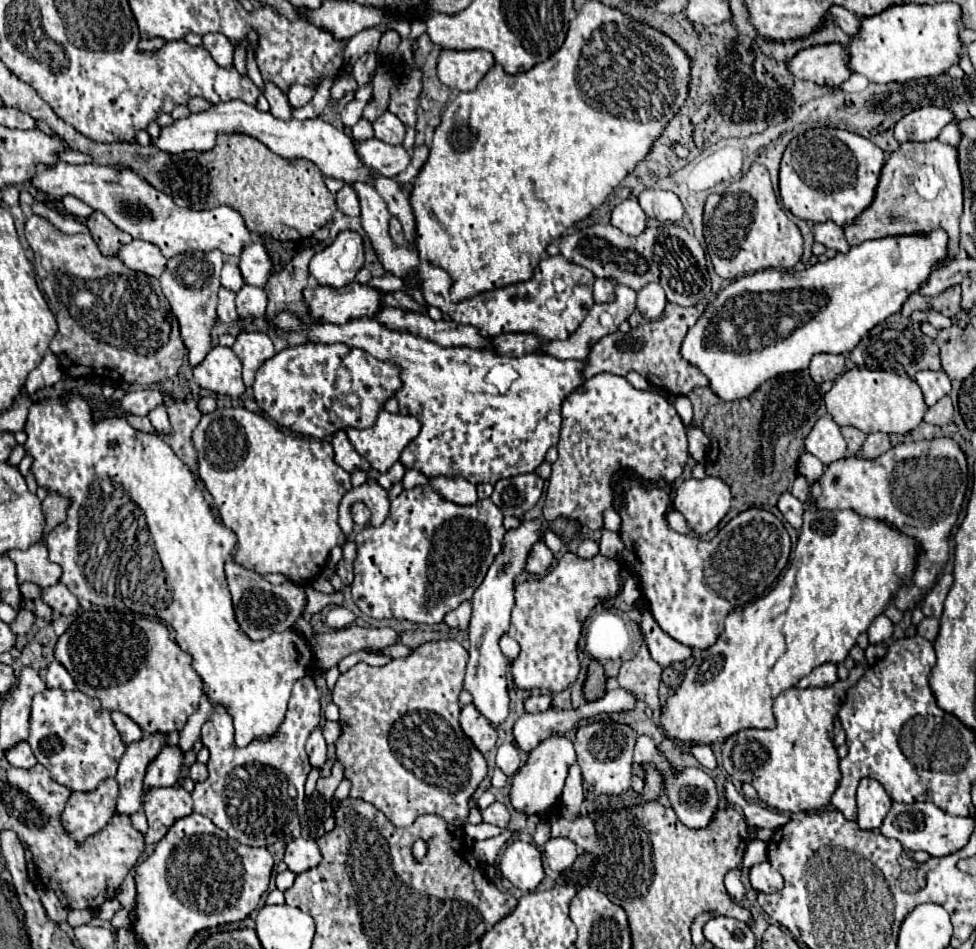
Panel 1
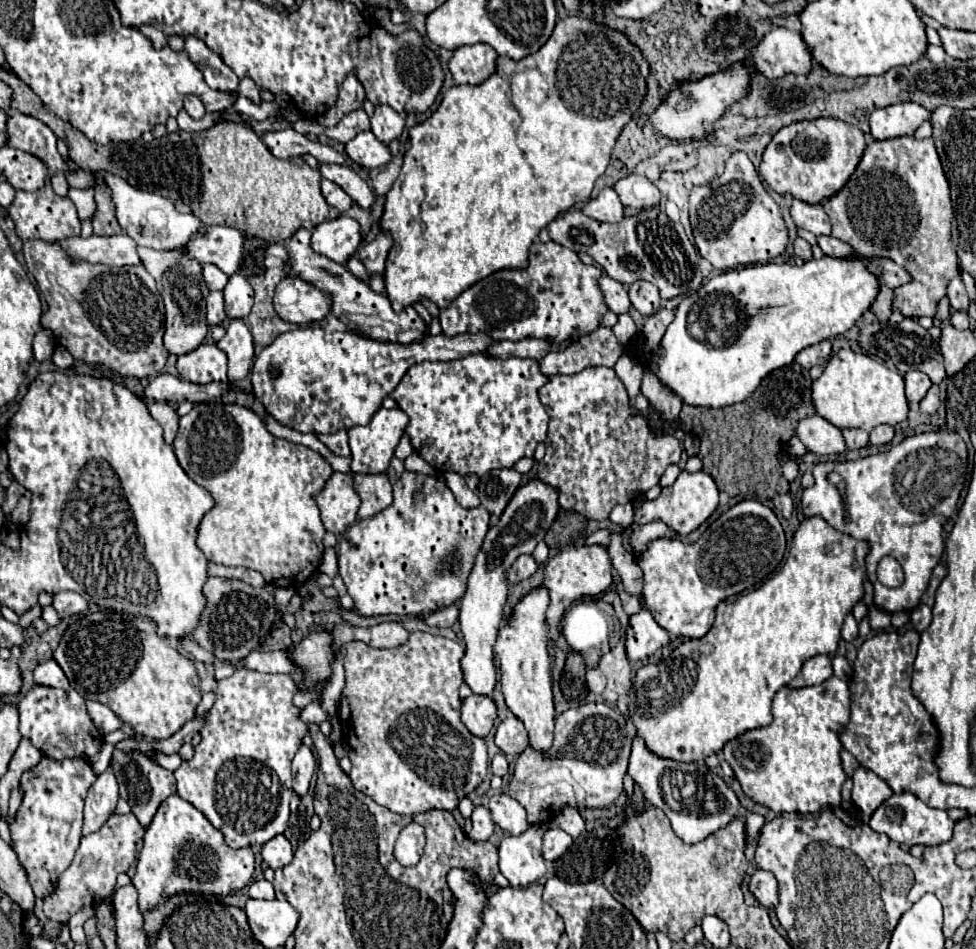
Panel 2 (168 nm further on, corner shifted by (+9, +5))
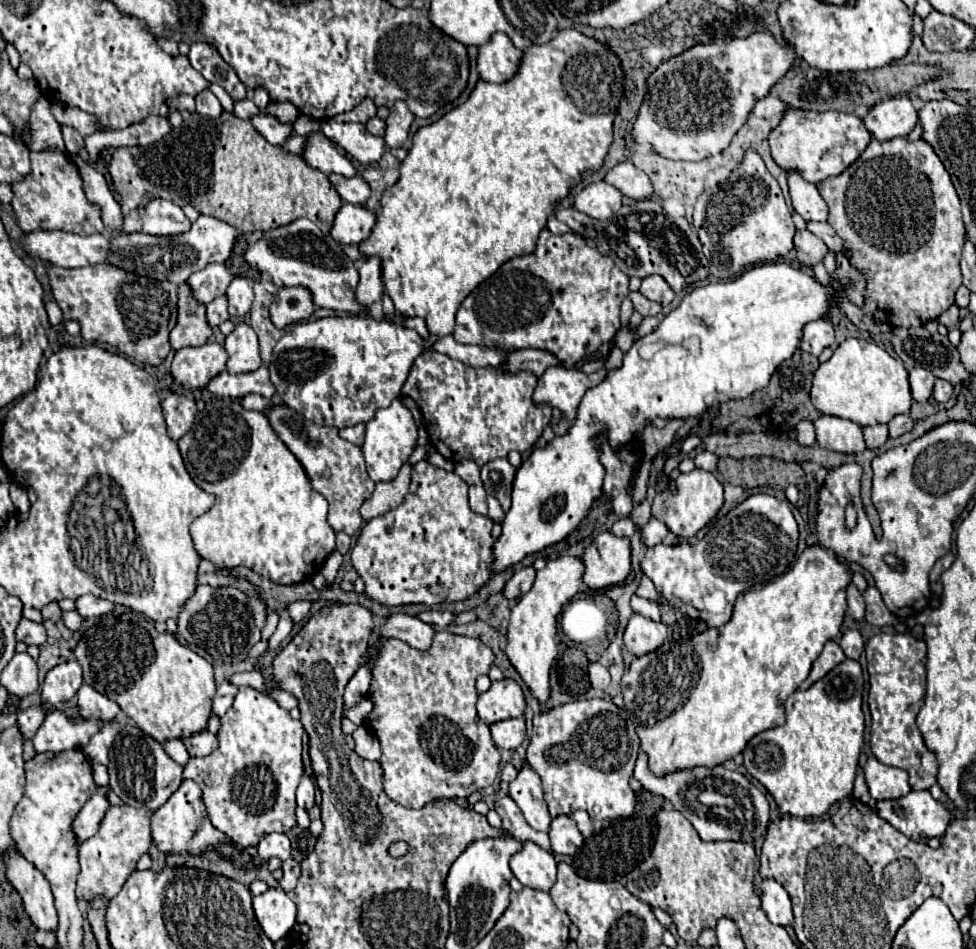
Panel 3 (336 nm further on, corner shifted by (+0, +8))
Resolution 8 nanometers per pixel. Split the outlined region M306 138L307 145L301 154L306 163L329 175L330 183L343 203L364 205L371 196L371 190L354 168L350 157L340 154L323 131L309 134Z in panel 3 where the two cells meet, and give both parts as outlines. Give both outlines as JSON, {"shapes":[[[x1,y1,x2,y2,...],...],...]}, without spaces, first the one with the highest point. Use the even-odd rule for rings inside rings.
{"shapes":[[[323,131,309,134,306,138,307,145,301,156,309,166,326,175,338,174,346,178,358,175,350,157,340,154,338,149,332,145,331,140,323,134]],[[329,174,329,179,343,203,364,205,371,196,371,190,361,174,350,178]]]}

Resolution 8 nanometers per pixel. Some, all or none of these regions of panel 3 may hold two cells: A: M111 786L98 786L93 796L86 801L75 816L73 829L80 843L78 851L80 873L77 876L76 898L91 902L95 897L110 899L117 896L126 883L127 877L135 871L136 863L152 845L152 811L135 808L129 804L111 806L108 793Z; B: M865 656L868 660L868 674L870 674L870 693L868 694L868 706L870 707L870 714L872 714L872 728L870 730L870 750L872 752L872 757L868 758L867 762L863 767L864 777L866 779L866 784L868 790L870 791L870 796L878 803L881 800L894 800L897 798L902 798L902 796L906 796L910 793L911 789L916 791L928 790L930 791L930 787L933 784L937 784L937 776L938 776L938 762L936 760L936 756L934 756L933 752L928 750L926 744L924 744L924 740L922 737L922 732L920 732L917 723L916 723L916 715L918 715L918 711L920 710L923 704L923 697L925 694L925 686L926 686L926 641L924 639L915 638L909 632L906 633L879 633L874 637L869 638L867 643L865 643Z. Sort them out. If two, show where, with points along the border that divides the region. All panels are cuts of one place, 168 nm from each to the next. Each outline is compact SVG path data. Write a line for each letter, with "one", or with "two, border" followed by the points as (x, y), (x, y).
A: two, border (111, 807), (105, 812), (96, 833), (80, 843)
B: two, border (872, 755), (887, 765), (894, 765), (903, 769), (907, 774), (908, 783), (911, 788)

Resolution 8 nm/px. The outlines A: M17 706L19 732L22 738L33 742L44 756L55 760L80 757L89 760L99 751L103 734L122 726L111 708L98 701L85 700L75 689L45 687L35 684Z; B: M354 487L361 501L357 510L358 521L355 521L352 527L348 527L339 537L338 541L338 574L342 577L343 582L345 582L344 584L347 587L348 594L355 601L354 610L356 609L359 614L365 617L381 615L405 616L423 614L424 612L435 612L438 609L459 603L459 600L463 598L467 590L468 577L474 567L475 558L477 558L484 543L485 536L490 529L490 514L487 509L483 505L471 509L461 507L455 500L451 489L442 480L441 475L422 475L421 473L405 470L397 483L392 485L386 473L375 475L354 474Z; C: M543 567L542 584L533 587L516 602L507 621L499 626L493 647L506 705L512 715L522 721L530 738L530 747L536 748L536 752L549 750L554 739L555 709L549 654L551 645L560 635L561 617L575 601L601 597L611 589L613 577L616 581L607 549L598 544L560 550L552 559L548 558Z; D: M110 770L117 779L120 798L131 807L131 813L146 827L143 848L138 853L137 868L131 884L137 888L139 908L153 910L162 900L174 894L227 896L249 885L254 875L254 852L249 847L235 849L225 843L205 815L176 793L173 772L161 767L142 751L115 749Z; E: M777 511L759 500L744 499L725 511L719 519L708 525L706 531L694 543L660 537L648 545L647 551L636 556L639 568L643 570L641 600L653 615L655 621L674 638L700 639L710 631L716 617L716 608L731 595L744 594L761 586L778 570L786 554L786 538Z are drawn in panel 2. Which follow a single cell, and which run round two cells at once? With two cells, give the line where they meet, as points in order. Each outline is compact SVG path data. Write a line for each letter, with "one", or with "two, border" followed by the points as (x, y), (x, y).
A: two, border (86, 700), (84, 702), (86, 713), (93, 725), (102, 734)
B: two, border (392, 485), (391, 502), (373, 516), (358, 519)
C: two, border (542, 583), (547, 588), (549, 596), (545, 621), (547, 637), (551, 644)
D: two, border (175, 793), (173, 792), (156, 809), (146, 827)
E: one

